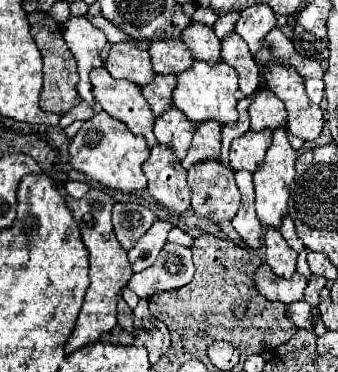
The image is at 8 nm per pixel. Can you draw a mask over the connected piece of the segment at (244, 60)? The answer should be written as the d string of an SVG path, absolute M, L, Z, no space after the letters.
M234 32L222 40L222 60L238 72L242 96L250 96L258 90L260 66L250 56L246 42L242 38L234 36Z

